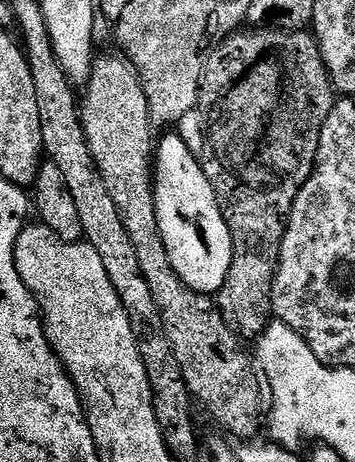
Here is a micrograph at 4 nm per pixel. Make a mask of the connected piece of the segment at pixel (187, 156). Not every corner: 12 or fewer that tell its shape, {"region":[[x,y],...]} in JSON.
{"region":[[155,147],[153,196],[175,273],[213,297],[233,238],[202,160]]}

